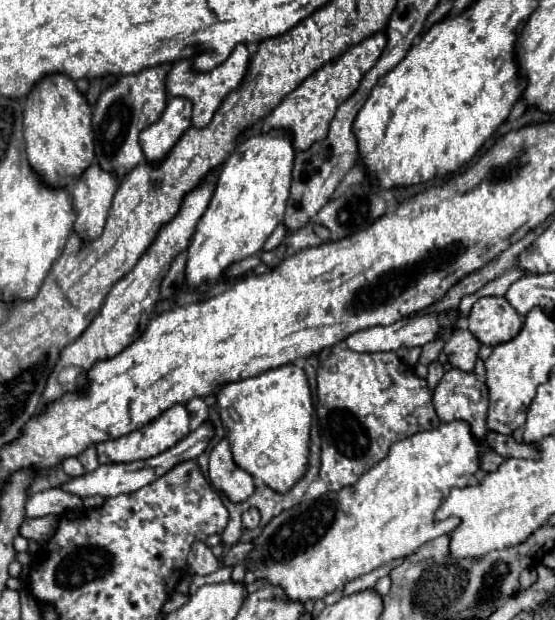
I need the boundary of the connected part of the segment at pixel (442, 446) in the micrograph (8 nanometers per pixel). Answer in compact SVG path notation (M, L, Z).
M465 421L441 423L433 431L415 433L407 439L393 443L389 447L389 465L385 457L381 463L365 471L355 485L343 487L337 493L329 491L321 499L303 499L299 505L271 519L263 527L261 535L253 539L253 549L245 559L245 569L249 569L255 579L267 585L279 585L285 597L295 603L305 603L309 599L317 601L329 593L341 591L345 583L365 573L371 573L377 567L389 565L399 557L411 555L423 543L435 537L451 533L459 525L459 519L451 517L441 523L435 523L433 515L443 503L443 499L447 499L453 487L469 485L469 477L479 469L479 453L483 453L485 449L495 449L501 457L539 457L535 445L515 443L511 435L487 433L485 443L477 443Z

